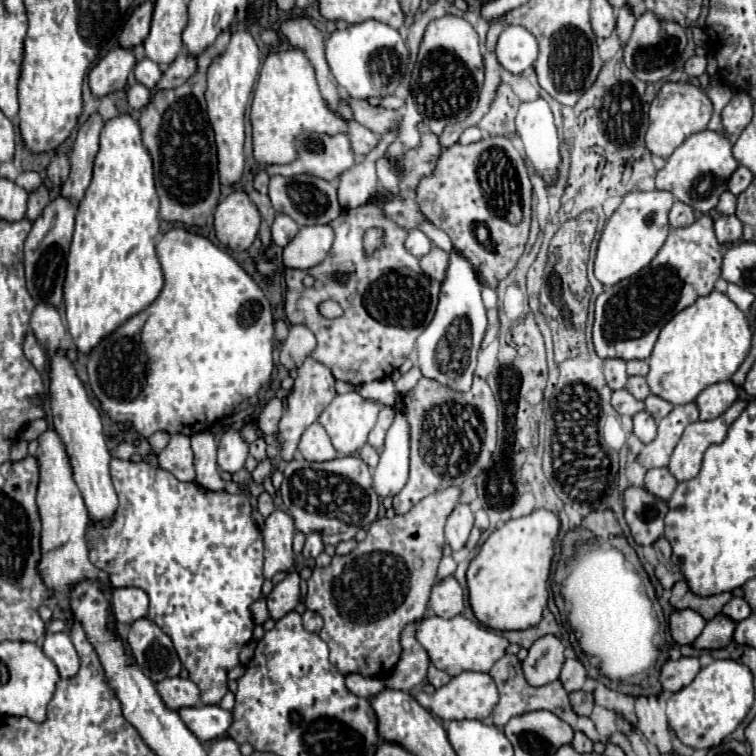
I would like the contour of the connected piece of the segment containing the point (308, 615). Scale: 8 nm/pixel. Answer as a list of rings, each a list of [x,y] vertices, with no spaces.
[[[306,611],[306,613],[302,615],[302,619],[304,619],[304,629],[308,629],[310,633],[320,633],[324,621],[322,621],[322,617],[320,617],[318,613],[314,613],[314,611]]]

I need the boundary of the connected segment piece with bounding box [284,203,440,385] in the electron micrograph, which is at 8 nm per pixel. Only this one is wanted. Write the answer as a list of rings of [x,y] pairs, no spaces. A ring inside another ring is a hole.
[[[366,203],[356,209],[344,209],[334,221],[330,221],[330,227],[334,229],[334,243],[322,263],[318,263],[316,267],[304,269],[304,271],[302,269],[286,269],[284,271],[284,275],[286,275],[286,317],[292,325],[306,325],[316,335],[318,345],[316,345],[312,357],[316,361],[324,363],[336,379],[348,381],[352,385],[362,385],[362,383],[370,383],[374,379],[390,377],[392,371],[396,371],[404,363],[404,359],[412,355],[418,335],[430,325],[430,321],[436,313],[440,283],[432,281],[428,275],[422,273],[418,259],[412,257],[404,249],[404,239],[408,233],[404,229],[400,229],[398,225],[392,225],[392,221],[388,221],[380,213],[376,203]],[[372,227],[382,229],[384,237],[382,237],[382,245],[372,255],[368,255],[364,251],[362,237]],[[336,271],[348,273],[344,283],[334,283],[330,279],[330,275]],[[306,277],[314,277],[314,283],[310,287],[306,287],[306,283],[304,283]],[[328,299],[340,303],[340,307],[344,309],[342,317],[326,319],[320,315],[318,305]]]

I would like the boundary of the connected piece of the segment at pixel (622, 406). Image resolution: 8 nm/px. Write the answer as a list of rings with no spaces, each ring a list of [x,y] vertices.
[[[620,389],[620,391],[614,391],[612,393],[612,407],[620,413],[620,415],[636,415],[638,411],[644,409],[644,403],[642,401],[636,401],[626,389]]]

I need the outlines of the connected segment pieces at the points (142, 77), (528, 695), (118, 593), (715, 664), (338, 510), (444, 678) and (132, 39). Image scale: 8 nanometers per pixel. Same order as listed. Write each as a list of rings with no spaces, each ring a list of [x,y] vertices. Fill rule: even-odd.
[[[140,59],[138,63],[136,63],[136,69],[134,69],[134,75],[136,75],[136,79],[142,83],[142,85],[146,85],[146,87],[156,87],[156,83],[160,81],[160,77],[162,77],[162,69],[158,67],[158,63],[154,63],[154,61],[150,61],[150,59]]]
[[[504,655],[500,661],[496,661],[496,665],[490,669],[490,677],[494,679],[496,687],[498,687],[498,693],[500,693],[500,701],[492,713],[492,723],[496,727],[504,727],[512,717],[518,717],[518,715],[524,715],[524,713],[530,713],[530,711],[550,711],[554,715],[558,715],[562,721],[566,721],[574,731],[582,731],[588,739],[592,741],[604,741],[604,737],[596,731],[594,723],[588,719],[588,717],[578,717],[572,707],[570,707],[570,701],[568,701],[568,693],[566,689],[562,687],[560,681],[552,681],[544,687],[530,687],[524,679],[524,673],[522,673],[522,667],[520,667],[520,661],[516,655]]]
[[[126,587],[112,589],[112,611],[118,625],[132,625],[134,621],[146,617],[148,595],[142,589]]]
[[[732,659],[712,661],[700,669],[690,685],[676,691],[666,705],[666,715],[678,739],[692,749],[710,749],[724,741],[746,717],[754,701],[752,673],[746,665]]]
[[[354,455],[324,463],[292,459],[284,469],[280,495],[288,513],[294,517],[296,529],[306,535],[318,531],[324,543],[332,543],[332,535],[336,535],[336,543],[352,539],[360,527],[368,529],[378,513],[378,495],[372,489],[370,469]]]
[[[430,665],[430,669],[428,669],[428,683],[430,683],[430,685],[434,685],[436,689],[440,689],[440,687],[446,685],[448,681],[450,681],[450,675],[448,675],[448,673],[438,671],[436,667]]]
[[[144,1],[142,5],[138,5],[134,9],[134,13],[130,15],[130,19],[120,35],[120,45],[138,47],[144,43],[144,37],[148,37],[148,29],[150,29],[150,21],[152,21],[152,11],[154,11],[152,1]]]

